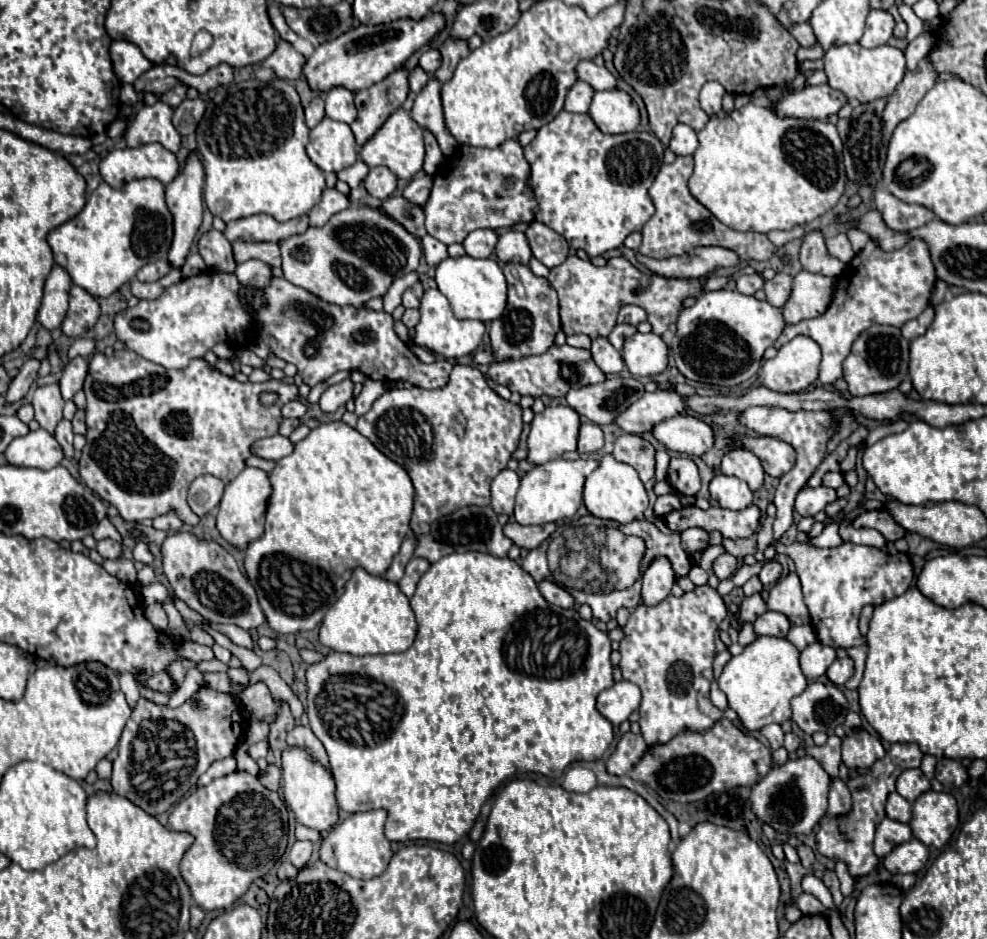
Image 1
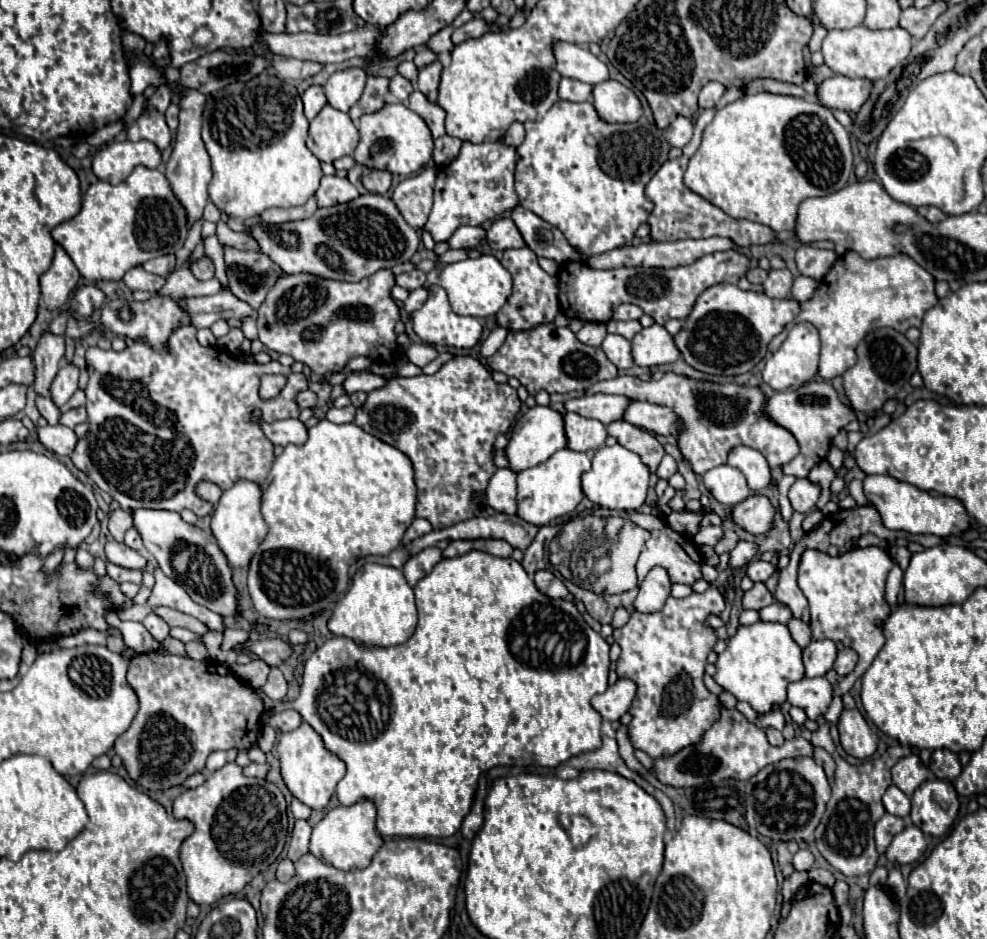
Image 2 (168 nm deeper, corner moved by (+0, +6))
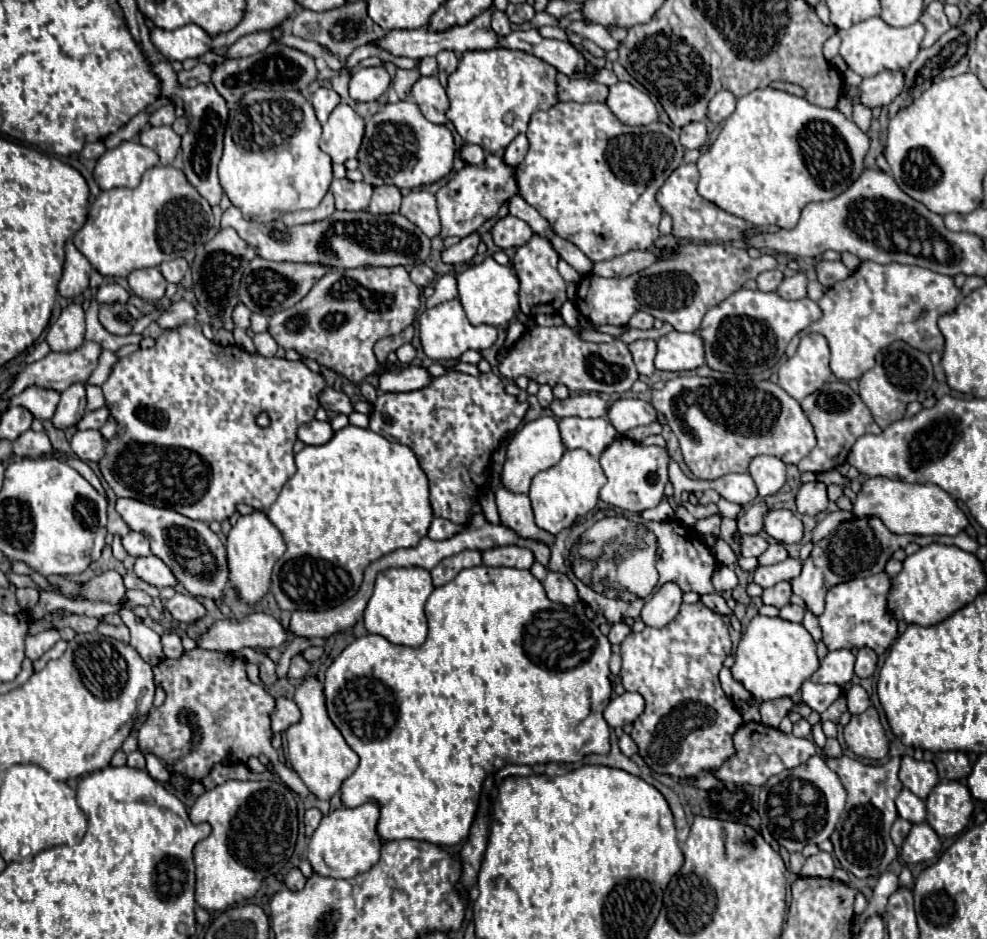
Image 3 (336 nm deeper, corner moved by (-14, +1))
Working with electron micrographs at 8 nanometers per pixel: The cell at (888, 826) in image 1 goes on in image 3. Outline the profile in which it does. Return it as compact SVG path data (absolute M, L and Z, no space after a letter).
M899 817L899 819L893 823L893 829L891 829L891 839L893 839L893 843L895 843L897 849L903 845L903 839L907 837L907 831L911 831L911 823Z

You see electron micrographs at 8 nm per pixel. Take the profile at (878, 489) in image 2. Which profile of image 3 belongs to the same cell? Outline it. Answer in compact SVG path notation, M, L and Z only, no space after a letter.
M873 477L863 483L855 503L855 517L879 517L891 533L913 533L913 535L949 535L955 537L961 533L969 519L957 507L957 503L937 485L931 483L905 483L893 481L887 477Z

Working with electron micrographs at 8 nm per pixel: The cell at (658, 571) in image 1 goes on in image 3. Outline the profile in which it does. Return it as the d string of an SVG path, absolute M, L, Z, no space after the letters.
M665 583L663 587L659 587L651 595L651 599L647 599L641 611L643 623L649 627L667 625L679 613L681 597L683 597L683 591L675 583Z

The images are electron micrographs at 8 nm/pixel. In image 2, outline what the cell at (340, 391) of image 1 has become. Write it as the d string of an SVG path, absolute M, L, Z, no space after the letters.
M367 370L363 372L353 372L349 374L349 378L343 382L343 388L347 394L353 394L357 390L363 390L363 392L373 392L381 386L387 384L387 378L385 376L377 376L377 374L371 374Z

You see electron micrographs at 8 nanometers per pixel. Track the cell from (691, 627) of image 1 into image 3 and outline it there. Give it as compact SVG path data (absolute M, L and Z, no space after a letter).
M683 603L677 617L665 627L645 627L641 633L629 633L621 643L621 679L627 691L637 691L645 699L645 711L633 723L631 737L639 745L639 755L657 771L677 779L689 779L697 773L713 771L735 753L733 733L743 723L741 715L727 699L719 683L719 669L731 653L731 639L721 613L707 609L703 603Z

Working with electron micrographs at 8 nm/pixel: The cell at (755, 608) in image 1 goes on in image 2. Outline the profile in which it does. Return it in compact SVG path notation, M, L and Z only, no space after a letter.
M757 582L749 592L745 592L743 596L743 608L753 608L753 610L761 610L765 606L773 604L773 596L767 590L767 586L763 582Z

